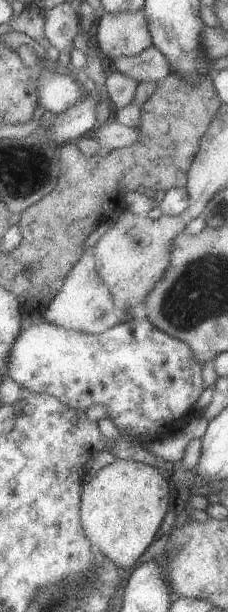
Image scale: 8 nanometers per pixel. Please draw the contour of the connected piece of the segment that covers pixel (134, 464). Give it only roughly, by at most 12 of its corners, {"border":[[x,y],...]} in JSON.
{"border":[[117,459],[85,483],[94,546],[134,566],[172,506],[157,467]]}

